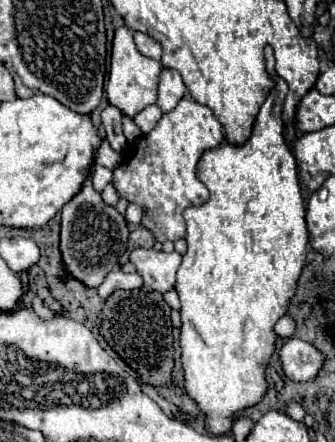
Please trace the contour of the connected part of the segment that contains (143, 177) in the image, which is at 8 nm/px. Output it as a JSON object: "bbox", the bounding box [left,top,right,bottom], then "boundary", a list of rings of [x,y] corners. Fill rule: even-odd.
{"bbox":[113,94,223,242],"boundary":[[[185,94],[177,108],[165,112],[155,128],[135,140],[135,152],[129,160],[113,170],[113,184],[119,196],[143,208],[141,226],[145,226],[159,242],[185,238],[183,210],[193,204],[203,204],[209,198],[207,188],[197,178],[197,162],[201,154],[223,142],[223,126],[211,108],[197,104]]]}

